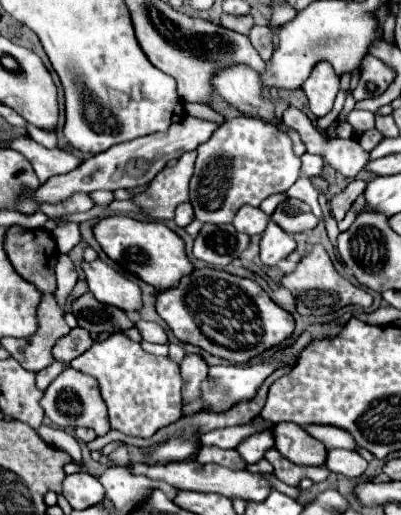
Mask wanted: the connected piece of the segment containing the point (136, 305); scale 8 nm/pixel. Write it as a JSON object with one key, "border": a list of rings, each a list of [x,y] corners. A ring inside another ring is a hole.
{"border":[[[96,258],[94,262],[82,262],[80,268],[86,274],[86,282],[90,292],[102,304],[110,304],[122,308],[126,312],[136,312],[142,306],[142,294],[138,284],[124,278],[112,266]]]}

